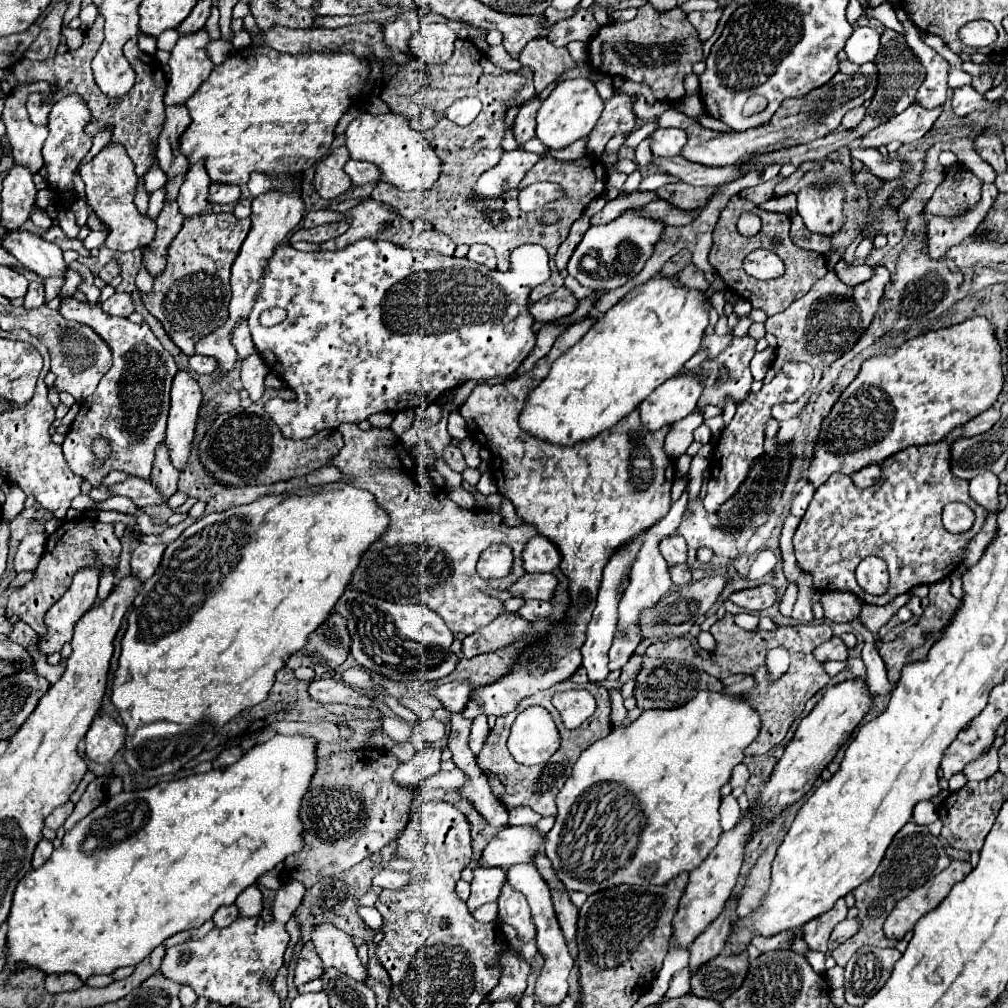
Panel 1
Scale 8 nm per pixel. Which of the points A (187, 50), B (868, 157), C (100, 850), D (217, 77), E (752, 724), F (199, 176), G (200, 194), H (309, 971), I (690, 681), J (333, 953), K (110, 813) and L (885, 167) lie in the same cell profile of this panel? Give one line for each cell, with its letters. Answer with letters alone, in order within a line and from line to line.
A
B L
C K
D
E
F G
H
I
J

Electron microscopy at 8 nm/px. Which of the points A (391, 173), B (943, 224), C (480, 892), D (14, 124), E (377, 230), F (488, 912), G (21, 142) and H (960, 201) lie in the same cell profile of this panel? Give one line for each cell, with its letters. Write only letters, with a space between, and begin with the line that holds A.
A
B
C
D G
E
F
H

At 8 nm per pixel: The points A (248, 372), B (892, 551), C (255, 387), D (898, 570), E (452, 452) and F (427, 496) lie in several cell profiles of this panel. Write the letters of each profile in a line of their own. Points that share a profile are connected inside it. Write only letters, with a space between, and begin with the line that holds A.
A C
B D
E
F

